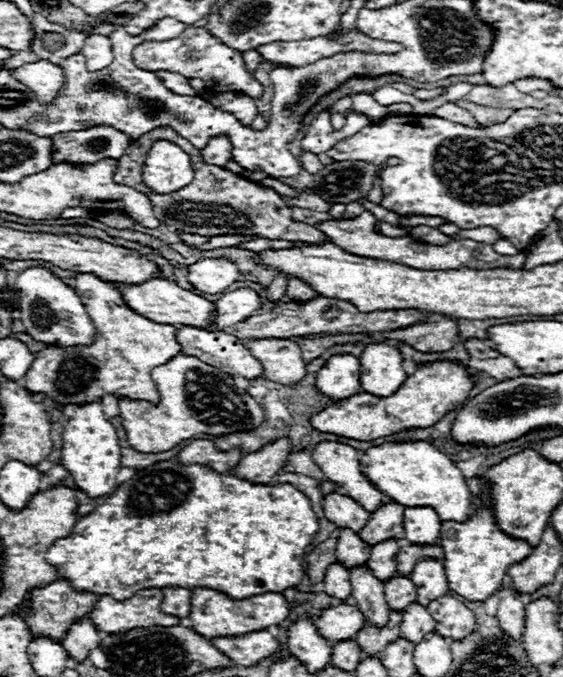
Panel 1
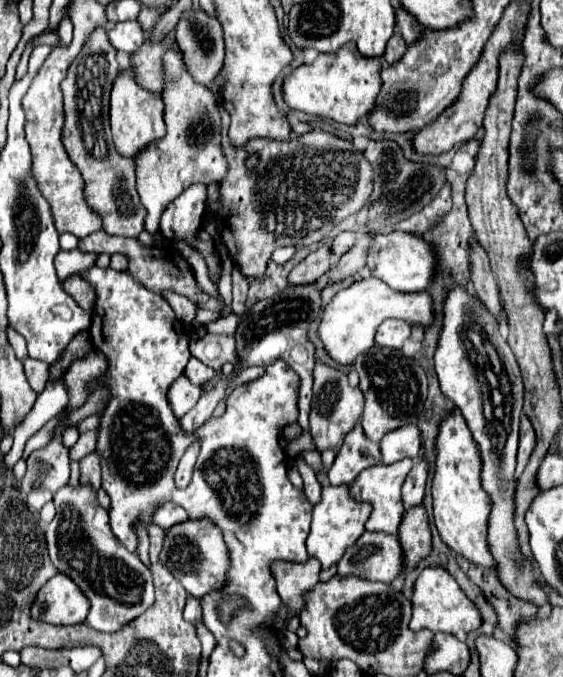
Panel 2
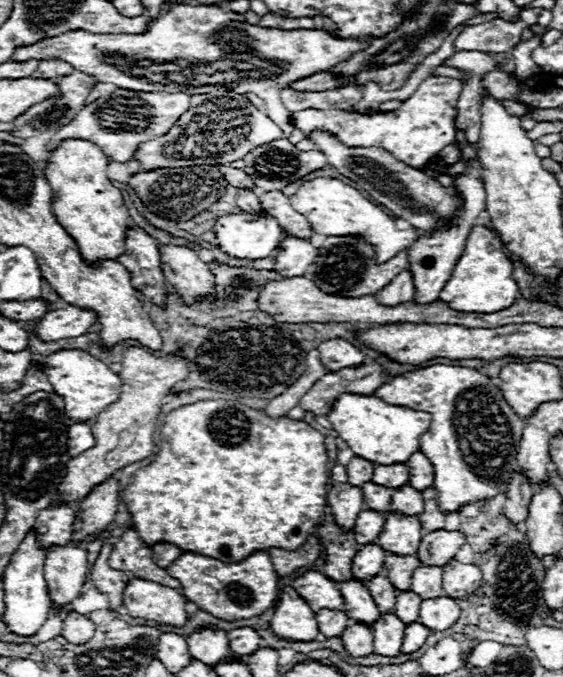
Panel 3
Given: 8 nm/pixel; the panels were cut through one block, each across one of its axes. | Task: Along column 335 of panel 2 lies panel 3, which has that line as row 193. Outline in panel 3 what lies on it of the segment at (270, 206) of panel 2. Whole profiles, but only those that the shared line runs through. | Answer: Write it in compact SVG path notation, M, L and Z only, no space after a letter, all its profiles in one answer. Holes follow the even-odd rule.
M188 166L176 170L160 168L152 172L140 172L132 176L128 184L152 214L176 222L186 222L204 212L206 208L210 208L210 204L220 200L222 192L226 192L228 188L228 182L224 180L224 174L218 170L218 166Z

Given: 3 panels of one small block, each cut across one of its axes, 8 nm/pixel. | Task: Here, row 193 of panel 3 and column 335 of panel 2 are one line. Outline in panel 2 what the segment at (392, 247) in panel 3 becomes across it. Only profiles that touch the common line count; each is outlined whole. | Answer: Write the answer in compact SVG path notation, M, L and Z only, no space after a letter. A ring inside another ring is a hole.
M366 278L354 282L350 288L338 292L334 300L324 308L320 320L320 340L324 342L326 352L340 364L350 364L356 356L364 354L374 346L376 328L386 318L400 318L412 326L422 326L424 330L434 324L434 302L428 292L396 292L378 278Z

